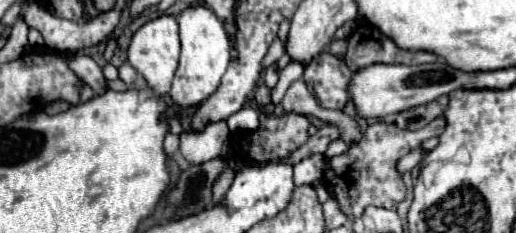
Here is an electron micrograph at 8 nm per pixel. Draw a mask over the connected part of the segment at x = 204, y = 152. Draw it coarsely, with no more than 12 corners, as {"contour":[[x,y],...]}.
{"contour":[[209,124],[199,134],[183,132],[179,152],[189,164],[221,154],[229,128]]}

